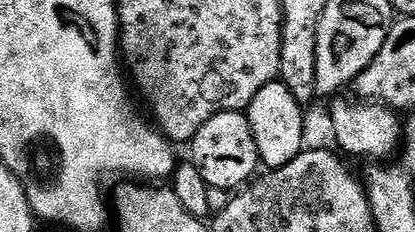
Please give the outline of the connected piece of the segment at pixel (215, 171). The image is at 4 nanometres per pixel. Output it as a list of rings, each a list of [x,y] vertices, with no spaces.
[[[222,112],[209,118],[209,122],[205,122],[205,126],[201,126],[189,141],[190,148],[190,163],[201,170],[201,178],[205,178],[216,193],[242,189],[261,168],[257,142],[253,142],[253,130],[243,112]]]

